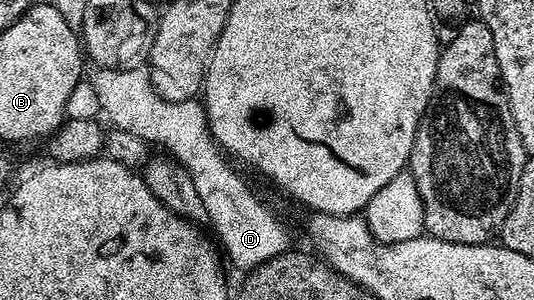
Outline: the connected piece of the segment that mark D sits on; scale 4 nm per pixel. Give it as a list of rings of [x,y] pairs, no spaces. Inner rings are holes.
[[[102,67],[94,71],[91,82],[99,99],[100,114],[106,115],[116,130],[135,133],[135,137],[142,139],[146,145],[158,143],[166,147],[170,151],[166,152],[176,162],[182,163],[187,173],[191,173],[191,182],[203,200],[203,209],[207,209],[208,226],[213,226],[212,234],[228,262],[230,259],[241,273],[248,273],[263,265],[263,261],[290,250],[288,229],[225,164],[226,156],[209,132],[205,105],[200,98],[167,101],[159,97],[145,69],[118,71]]]

